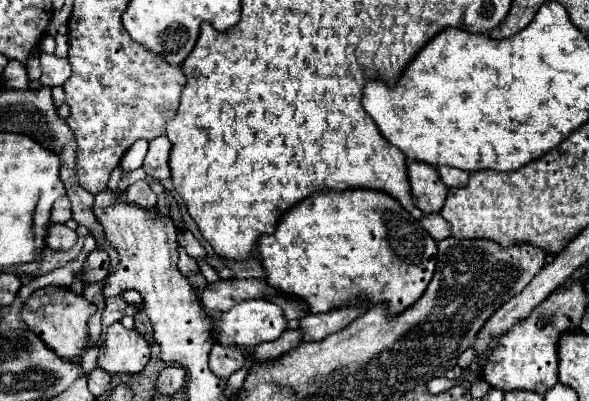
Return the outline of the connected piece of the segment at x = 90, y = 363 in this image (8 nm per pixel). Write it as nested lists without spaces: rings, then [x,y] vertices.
[[[98,343],[82,355],[82,367],[86,373],[90,373],[96,367],[96,355],[98,355]]]

